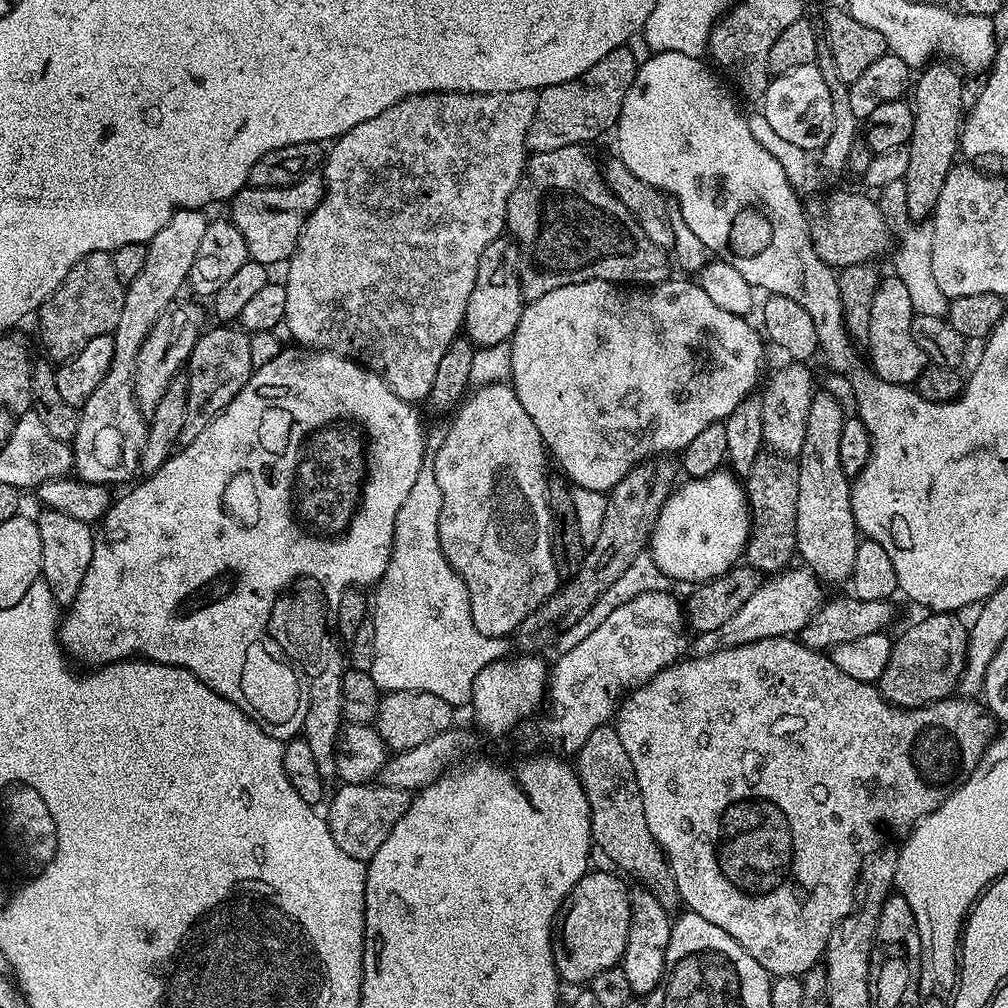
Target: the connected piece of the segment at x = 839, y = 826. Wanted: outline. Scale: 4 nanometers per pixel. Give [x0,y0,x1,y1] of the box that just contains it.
[614,636,997,978]

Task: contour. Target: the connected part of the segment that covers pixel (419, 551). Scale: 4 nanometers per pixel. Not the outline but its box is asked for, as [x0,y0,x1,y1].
[370,466,510,706]

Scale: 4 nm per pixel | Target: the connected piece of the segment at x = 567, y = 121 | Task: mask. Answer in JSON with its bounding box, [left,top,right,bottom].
[526,46,641,152]

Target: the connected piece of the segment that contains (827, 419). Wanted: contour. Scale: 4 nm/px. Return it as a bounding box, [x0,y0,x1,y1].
[796,391,861,584]

